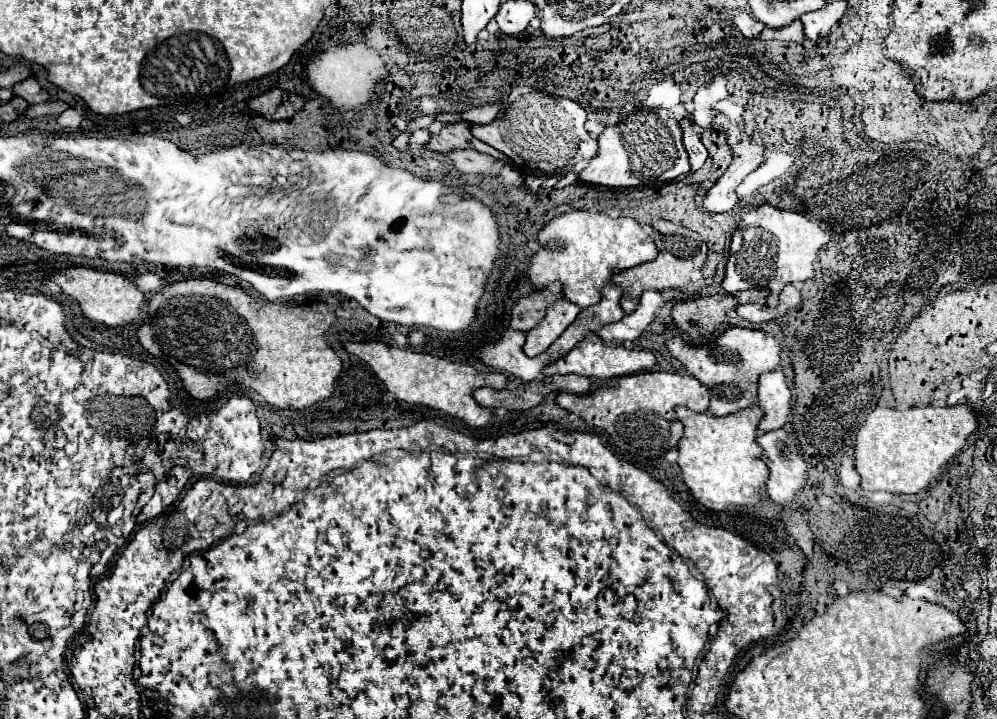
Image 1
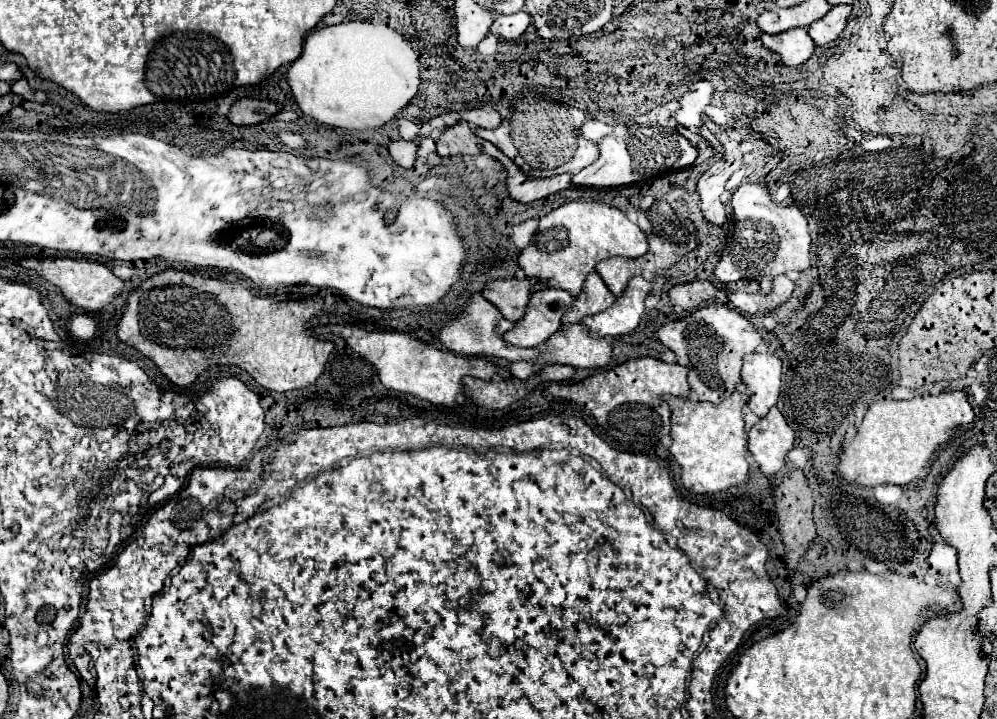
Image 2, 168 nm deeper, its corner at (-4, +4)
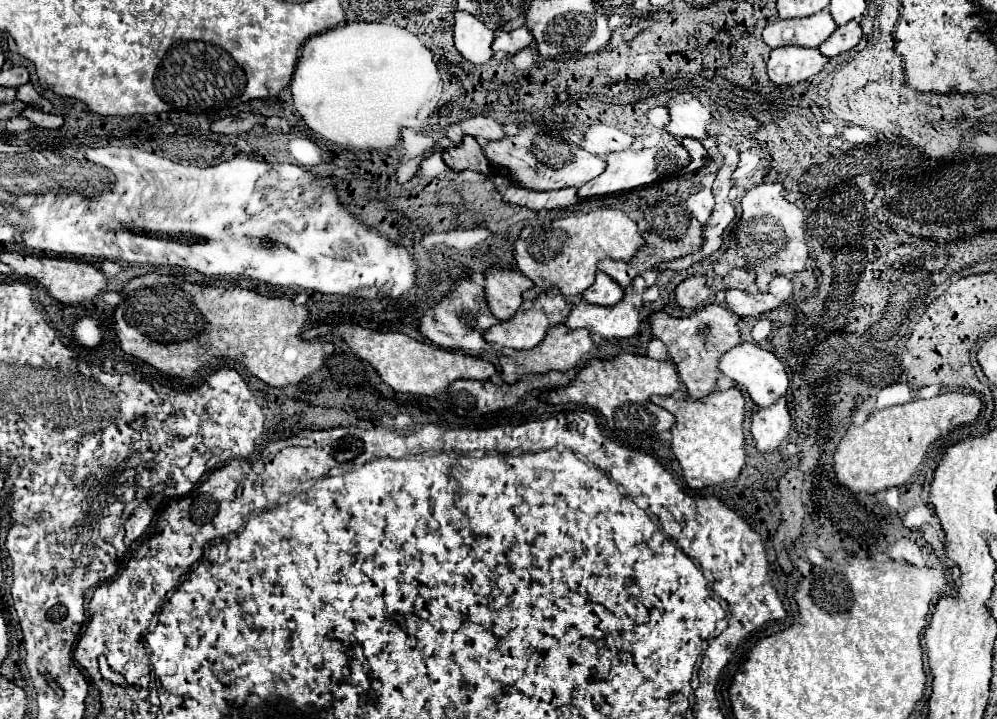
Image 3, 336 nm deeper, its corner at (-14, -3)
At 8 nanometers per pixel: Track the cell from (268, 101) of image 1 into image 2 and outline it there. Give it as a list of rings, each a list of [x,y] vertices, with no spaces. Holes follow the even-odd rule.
[[[243,98],[237,100],[227,118],[231,124],[241,124],[241,126],[249,126],[249,124],[261,124],[265,120],[269,120],[271,116],[275,116],[281,108],[275,102],[269,100],[253,100],[253,98]]]

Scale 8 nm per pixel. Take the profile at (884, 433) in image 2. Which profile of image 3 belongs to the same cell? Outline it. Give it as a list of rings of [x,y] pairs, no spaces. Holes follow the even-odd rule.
[[[943,393],[873,413],[863,425],[849,427],[833,455],[835,473],[841,485],[853,493],[877,493],[909,483],[933,441],[949,435],[959,425],[973,425],[979,417],[981,401],[971,393]]]

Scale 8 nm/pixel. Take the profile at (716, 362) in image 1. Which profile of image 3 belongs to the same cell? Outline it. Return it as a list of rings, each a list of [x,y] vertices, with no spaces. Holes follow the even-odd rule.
[[[705,305],[701,311],[697,311],[691,317],[685,317],[685,319],[675,319],[675,317],[659,311],[659,313],[653,313],[649,321],[651,321],[653,335],[665,343],[665,347],[677,367],[677,373],[681,375],[681,379],[693,399],[705,399],[707,395],[711,395],[717,389],[717,379],[721,377],[719,359],[729,349],[745,343],[739,333],[737,317],[719,305]]]

